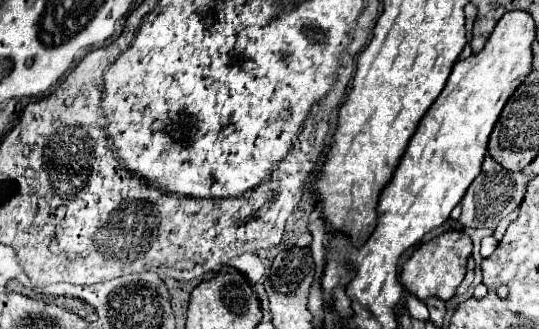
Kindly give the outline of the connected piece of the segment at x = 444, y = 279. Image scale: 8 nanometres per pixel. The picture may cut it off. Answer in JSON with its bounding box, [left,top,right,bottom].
[400,231,472,301]

